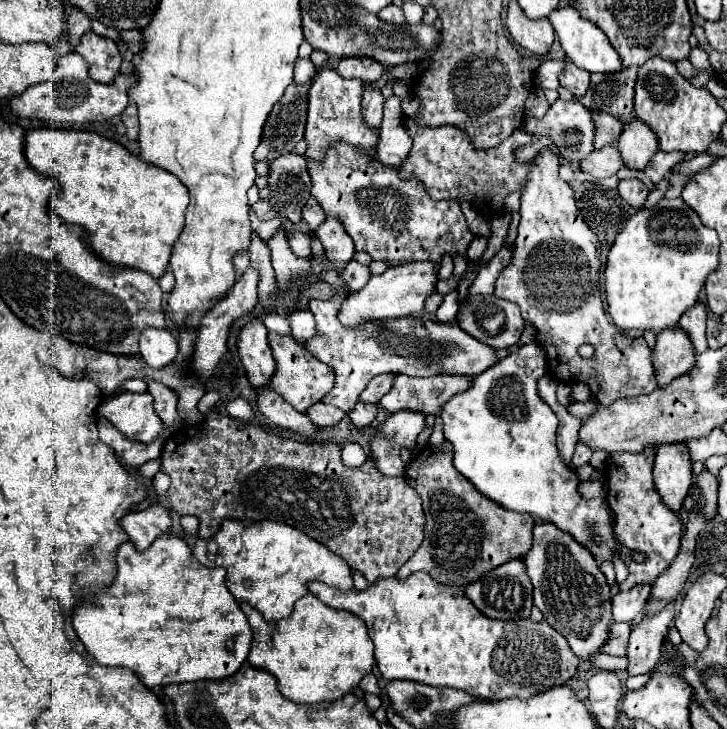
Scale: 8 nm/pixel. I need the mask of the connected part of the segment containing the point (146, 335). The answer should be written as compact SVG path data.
M145 327L139 337L139 353L149 367L169 365L177 355L177 339L169 329Z

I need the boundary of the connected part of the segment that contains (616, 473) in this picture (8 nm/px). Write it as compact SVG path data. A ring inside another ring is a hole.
M645 449L637 455L633 453L615 453L609 459L607 467L607 505L613 511L613 523L615 523L615 537L621 545L619 553L625 561L629 575L623 583L619 583L619 589L629 589L637 583L653 583L673 561L679 553L681 543L681 523L677 513L669 509L663 503L663 497L655 491L653 483L653 459L655 449ZM631 549L637 549L647 555L645 563L635 563L629 555Z

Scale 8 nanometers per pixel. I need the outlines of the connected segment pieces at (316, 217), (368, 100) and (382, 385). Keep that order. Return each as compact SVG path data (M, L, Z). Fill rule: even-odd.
M311 197L311 199L305 203L305 207L303 207L303 219L305 219L305 223L307 223L307 227L309 227L311 231L317 231L319 225L323 223L325 213L323 213L323 209L319 207L319 203L317 203L315 197Z
M363 89L363 117L369 127L379 127L383 119L383 103L385 97L381 89Z
M379 375L375 379L371 379L371 383L367 385L367 389L359 395L361 403L377 403L389 389L393 383L395 375Z

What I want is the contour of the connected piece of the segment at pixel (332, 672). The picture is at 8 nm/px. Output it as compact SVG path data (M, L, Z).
M313 593L299 599L289 617L281 621L265 621L249 603L239 601L253 629L253 641L247 661L257 669L267 669L275 675L279 691L295 703L335 701L351 693L353 687L371 671L373 643L367 627L349 611L335 611L321 603Z

